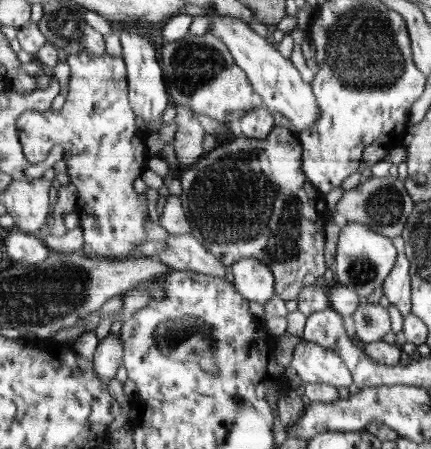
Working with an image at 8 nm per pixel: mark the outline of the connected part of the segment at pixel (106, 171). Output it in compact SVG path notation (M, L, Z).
M80 51L67 57L71 68L69 86L65 91L66 101L60 111L28 111L19 118L19 138L23 151L32 163L47 159L55 147L64 146L64 159L70 184L77 190L77 208L81 214L80 228L84 242L82 252L91 257L130 260L144 258L136 247L146 240L144 220L148 216L148 200L132 188L134 180L141 177L146 164L146 146L138 134L136 114L130 103L130 83L127 81L127 67L122 57L108 53L97 55Z

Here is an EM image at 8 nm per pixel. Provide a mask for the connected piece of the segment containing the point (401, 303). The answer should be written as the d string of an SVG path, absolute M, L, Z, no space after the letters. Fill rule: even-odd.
M400 252L396 266L383 282L383 294L390 304L396 305L398 314L406 316L411 312L410 264L405 252Z

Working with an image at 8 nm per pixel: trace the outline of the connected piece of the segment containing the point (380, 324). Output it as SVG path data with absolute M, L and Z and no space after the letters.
M366 303L353 312L356 338L365 343L382 341L391 330L390 313L380 303Z

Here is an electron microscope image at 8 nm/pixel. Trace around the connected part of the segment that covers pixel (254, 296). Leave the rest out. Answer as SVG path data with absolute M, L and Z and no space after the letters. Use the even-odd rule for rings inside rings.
M245 257L231 267L233 285L245 299L264 305L274 296L275 278L266 263Z

